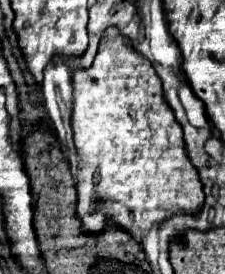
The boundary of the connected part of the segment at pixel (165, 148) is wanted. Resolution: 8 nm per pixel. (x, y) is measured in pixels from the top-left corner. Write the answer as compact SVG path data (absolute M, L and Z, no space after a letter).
M117 29L105 31L105 41L93 59L89 69L73 71L73 115L71 125L75 133L75 147L81 157L77 173L77 215L83 229L97 233L111 217L119 227L129 231L133 239L141 239L153 223L161 223L173 213L195 213L203 205L203 185L195 165L189 161L183 129L173 117L173 111L165 105L161 79L157 77L153 63L143 55L129 49L129 43Z

